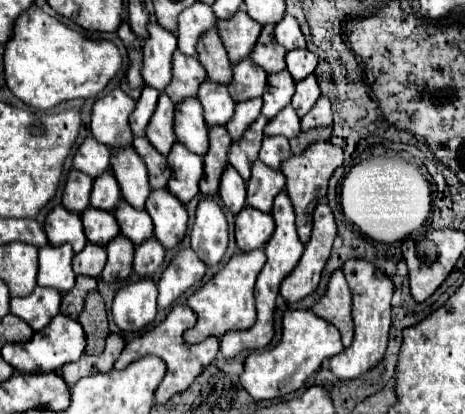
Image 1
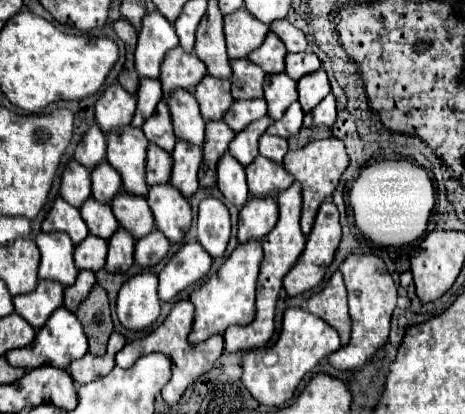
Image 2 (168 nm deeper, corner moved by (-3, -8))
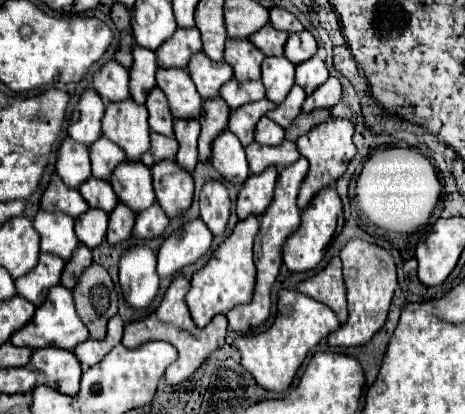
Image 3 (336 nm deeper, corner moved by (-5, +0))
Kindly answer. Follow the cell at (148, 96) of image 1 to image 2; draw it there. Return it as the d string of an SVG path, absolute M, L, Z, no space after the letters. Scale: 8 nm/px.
M140 78L140 86L136 92L136 114L132 118L132 126L140 128L148 116L152 116L156 104L162 100L160 80L156 78Z

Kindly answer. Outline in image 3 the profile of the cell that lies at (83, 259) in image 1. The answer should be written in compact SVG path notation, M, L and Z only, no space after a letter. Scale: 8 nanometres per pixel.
M88 210L86 214L82 214L82 218L76 220L76 236L90 250L94 250L106 240L106 230L108 214L102 210Z

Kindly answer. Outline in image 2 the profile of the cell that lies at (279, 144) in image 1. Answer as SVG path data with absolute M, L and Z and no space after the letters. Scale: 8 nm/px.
M262 134L260 136L260 154L274 160L274 162L282 162L284 154L288 152L288 142L280 136L270 136L270 134Z

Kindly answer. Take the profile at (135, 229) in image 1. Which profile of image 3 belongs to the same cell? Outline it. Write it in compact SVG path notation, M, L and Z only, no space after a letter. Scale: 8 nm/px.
M124 160L112 174L110 184L120 198L132 212L142 212L150 208L150 204L156 202L154 190L152 190L152 174L150 168L146 168L140 162Z

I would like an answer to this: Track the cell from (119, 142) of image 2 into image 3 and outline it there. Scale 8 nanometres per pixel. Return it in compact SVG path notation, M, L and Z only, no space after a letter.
M132 98L122 102L122 104L108 104L106 112L104 112L104 118L102 118L102 134L108 140L112 140L114 144L118 144L126 152L128 160L140 162L140 156L150 148L150 128L148 128L148 110L146 110L146 106L138 106Z

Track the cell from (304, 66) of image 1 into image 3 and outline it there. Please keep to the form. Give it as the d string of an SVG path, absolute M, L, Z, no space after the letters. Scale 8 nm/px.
M304 30L300 34L290 34L286 46L284 46L284 56L292 62L292 64L302 64L304 60L310 60L318 50L316 38Z

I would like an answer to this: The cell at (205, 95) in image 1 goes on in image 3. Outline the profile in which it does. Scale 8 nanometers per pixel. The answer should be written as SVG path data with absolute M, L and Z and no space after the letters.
M198 54L192 56L190 64L188 64L188 72L192 76L192 82L198 88L198 94L202 96L202 100L212 100L220 96L220 88L234 78L234 72L230 68L230 64L226 62L212 62L208 60L206 54Z

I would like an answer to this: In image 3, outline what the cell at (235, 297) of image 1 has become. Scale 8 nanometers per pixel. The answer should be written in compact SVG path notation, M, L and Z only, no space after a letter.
M256 216L240 220L236 228L232 230L232 234L212 254L210 262L192 276L192 282L190 282L192 288L186 294L186 304L198 328L206 326L214 316L226 314L234 306L248 304L252 300L254 282L256 282L256 266L252 258L252 248L254 248L254 238L258 230L260 230L260 220Z

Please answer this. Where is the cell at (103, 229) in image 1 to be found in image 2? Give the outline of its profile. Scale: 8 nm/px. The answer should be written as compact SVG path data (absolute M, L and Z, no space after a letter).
M88 198L80 206L80 214L94 236L108 240L112 236L112 232L116 232L116 228L118 228L118 220L116 220L110 204L96 202L94 198Z

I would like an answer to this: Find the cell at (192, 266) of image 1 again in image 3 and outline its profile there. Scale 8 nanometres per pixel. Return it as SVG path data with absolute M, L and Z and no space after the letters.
M198 218L182 226L182 230L170 234L158 252L158 276L174 278L184 266L202 258L212 244L208 226Z

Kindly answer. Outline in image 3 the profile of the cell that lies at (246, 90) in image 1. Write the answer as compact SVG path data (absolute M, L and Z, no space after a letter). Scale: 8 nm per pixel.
M226 40L224 60L232 66L234 78L238 82L260 80L260 64L264 54L250 40Z

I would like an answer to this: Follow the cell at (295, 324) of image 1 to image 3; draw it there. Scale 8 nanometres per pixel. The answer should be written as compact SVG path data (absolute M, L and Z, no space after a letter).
M280 290L278 314L276 314L274 324L260 334L238 336L234 344L242 354L242 366L254 376L254 380L264 390L284 392L292 384L292 378L296 370L302 366L306 354L322 338L330 336L338 328L340 328L340 322L326 304L316 302L298 290Z

